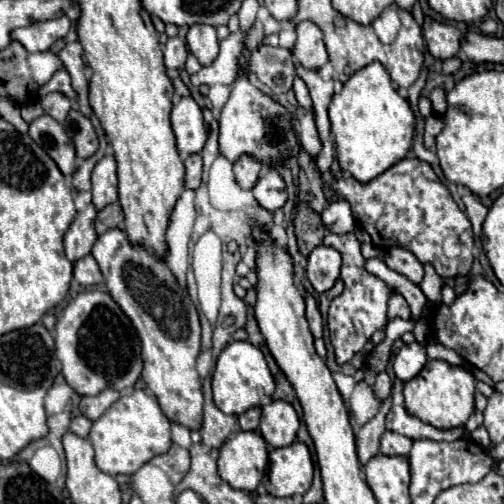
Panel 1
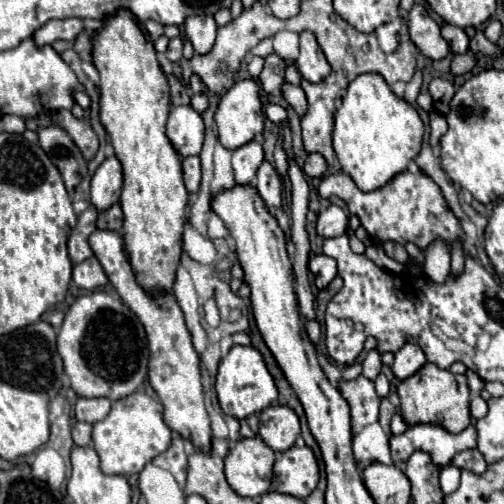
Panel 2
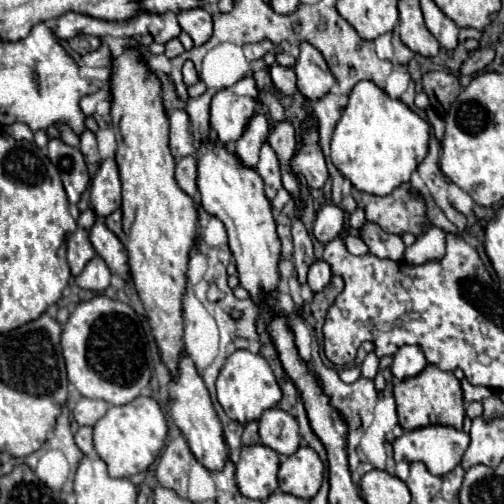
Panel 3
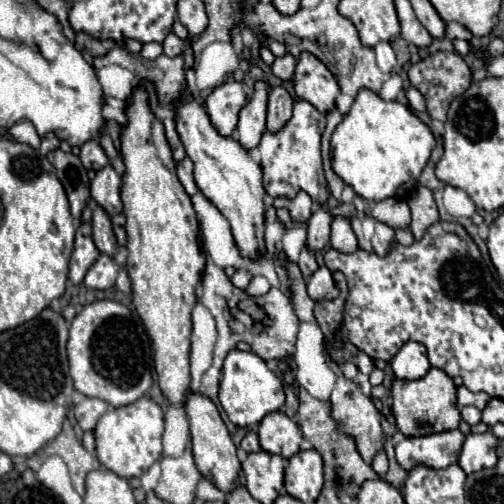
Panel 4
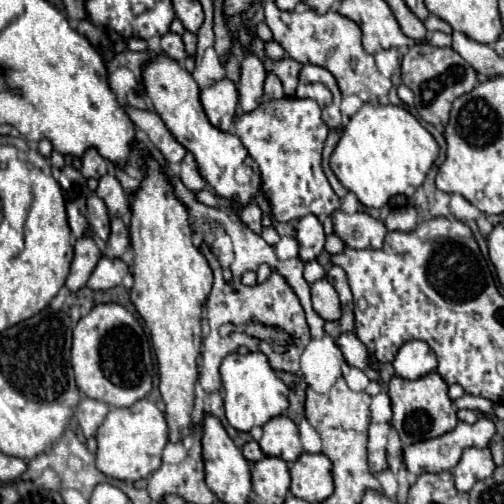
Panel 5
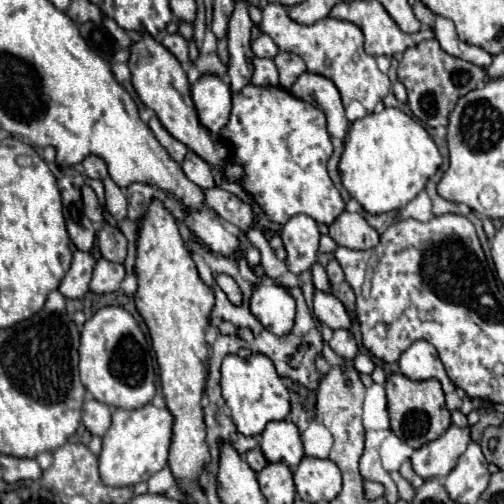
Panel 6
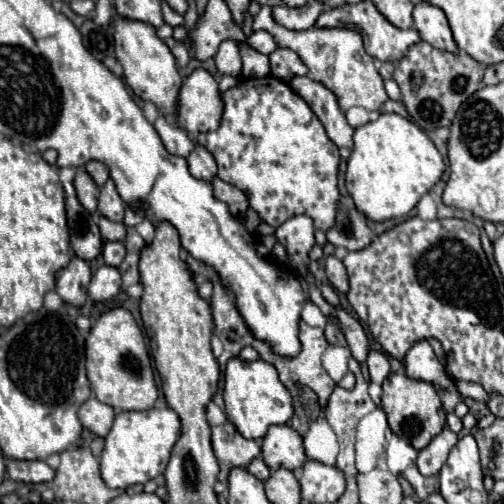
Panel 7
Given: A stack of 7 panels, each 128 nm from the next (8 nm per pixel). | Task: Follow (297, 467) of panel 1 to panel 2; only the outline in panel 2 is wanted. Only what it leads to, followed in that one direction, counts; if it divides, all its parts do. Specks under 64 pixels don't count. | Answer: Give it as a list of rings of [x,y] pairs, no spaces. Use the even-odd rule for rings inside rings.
[[[292,446],[276,454],[272,490],[296,498],[308,498],[320,480],[320,468],[314,452],[308,446]]]

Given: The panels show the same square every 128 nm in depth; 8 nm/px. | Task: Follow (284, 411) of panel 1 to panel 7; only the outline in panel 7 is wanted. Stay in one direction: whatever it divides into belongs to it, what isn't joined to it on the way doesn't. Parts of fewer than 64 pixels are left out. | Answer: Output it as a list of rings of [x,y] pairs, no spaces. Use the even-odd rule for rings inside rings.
[[[288,424],[270,426],[262,444],[262,460],[270,470],[298,470],[306,462],[302,436]]]

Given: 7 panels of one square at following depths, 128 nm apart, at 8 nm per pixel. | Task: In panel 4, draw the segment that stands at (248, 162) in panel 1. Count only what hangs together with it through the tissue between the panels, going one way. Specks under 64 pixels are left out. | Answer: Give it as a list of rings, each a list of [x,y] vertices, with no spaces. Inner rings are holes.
[[[258,80],[254,84],[254,92],[248,98],[246,106],[240,110],[238,120],[238,142],[250,150],[260,142],[262,132],[266,130],[266,98],[268,98],[268,82]]]

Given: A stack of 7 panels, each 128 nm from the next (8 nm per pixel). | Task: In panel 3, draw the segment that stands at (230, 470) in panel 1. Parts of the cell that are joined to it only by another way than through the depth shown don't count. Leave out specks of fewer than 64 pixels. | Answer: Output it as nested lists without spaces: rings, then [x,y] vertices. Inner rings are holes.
[[[244,446],[236,464],[236,482],[246,498],[266,502],[278,490],[278,454],[264,446]]]

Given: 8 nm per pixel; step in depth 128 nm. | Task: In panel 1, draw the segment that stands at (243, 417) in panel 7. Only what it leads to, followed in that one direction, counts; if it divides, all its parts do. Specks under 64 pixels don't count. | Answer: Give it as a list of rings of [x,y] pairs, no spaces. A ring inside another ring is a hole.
[[[230,342],[218,356],[216,372],[212,376],[212,390],[214,402],[224,414],[240,416],[248,408],[260,406],[262,396],[272,396],[274,388],[274,378],[268,370],[264,354],[250,342]]]

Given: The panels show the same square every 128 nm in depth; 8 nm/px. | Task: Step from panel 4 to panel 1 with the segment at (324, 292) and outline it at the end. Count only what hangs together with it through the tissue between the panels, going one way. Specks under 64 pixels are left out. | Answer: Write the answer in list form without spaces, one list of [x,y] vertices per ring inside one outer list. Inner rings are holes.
[[[318,246],[308,256],[308,280],[316,288],[316,292],[326,292],[334,286],[338,274],[340,274],[342,258],[340,254],[330,246]]]

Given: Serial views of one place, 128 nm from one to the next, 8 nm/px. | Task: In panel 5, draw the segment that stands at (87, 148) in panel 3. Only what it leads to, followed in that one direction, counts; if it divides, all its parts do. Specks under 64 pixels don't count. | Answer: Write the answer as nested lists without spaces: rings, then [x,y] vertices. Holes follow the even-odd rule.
[[[90,148],[82,156],[82,170],[80,172],[84,178],[96,178],[98,180],[100,176],[104,176],[108,172],[108,162],[94,148]]]

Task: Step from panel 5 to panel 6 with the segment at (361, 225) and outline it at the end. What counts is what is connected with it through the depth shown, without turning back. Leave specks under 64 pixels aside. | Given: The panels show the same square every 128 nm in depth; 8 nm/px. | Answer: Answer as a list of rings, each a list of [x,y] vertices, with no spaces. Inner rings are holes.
[[[342,212],[334,224],[330,224],[330,238],[338,246],[346,246],[352,250],[368,250],[380,242],[378,232],[368,226],[362,214]]]

